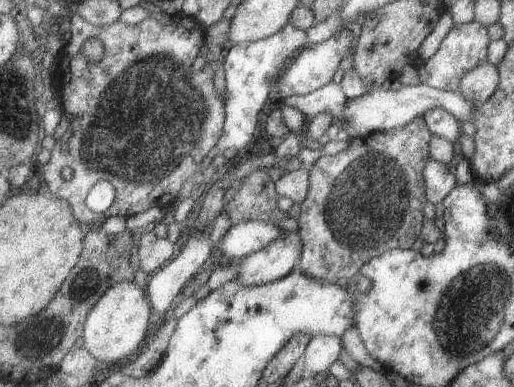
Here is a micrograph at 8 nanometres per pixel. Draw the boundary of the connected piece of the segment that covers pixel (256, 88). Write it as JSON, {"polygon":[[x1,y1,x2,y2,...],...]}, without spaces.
{"polygon":[[285,23,275,34,253,42,238,42,227,50,223,59,226,85,224,88,224,123,216,142,219,153,227,148,239,150,249,142,257,126,257,114,261,114,263,103,269,96,271,82,276,82,281,68,289,64,296,52,307,46,305,30,296,29,291,23]]}

